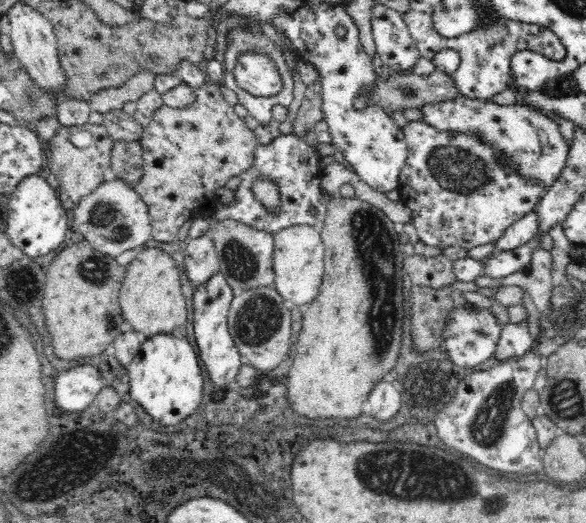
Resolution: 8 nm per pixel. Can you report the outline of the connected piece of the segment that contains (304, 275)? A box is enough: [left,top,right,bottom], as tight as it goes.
[273,226,324,308]

